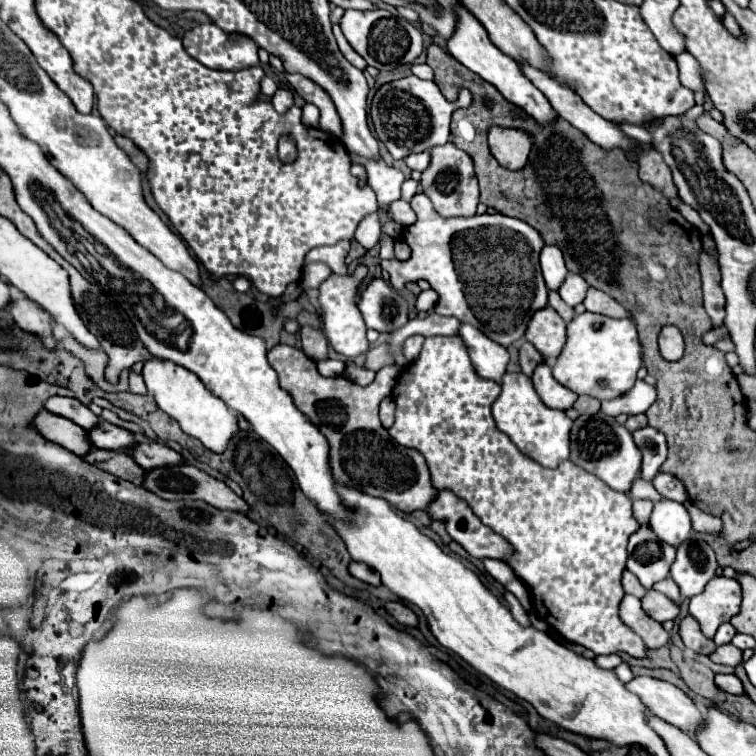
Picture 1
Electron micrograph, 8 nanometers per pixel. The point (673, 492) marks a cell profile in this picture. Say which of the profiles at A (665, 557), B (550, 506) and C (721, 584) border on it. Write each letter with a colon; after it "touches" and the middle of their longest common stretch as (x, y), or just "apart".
A: apart
B: apart
C: apart

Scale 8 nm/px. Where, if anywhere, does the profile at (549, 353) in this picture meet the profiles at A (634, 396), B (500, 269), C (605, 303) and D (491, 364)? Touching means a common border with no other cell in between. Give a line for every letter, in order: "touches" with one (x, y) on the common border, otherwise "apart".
A: apart
B: touches (530, 319)
C: apart
D: apart

